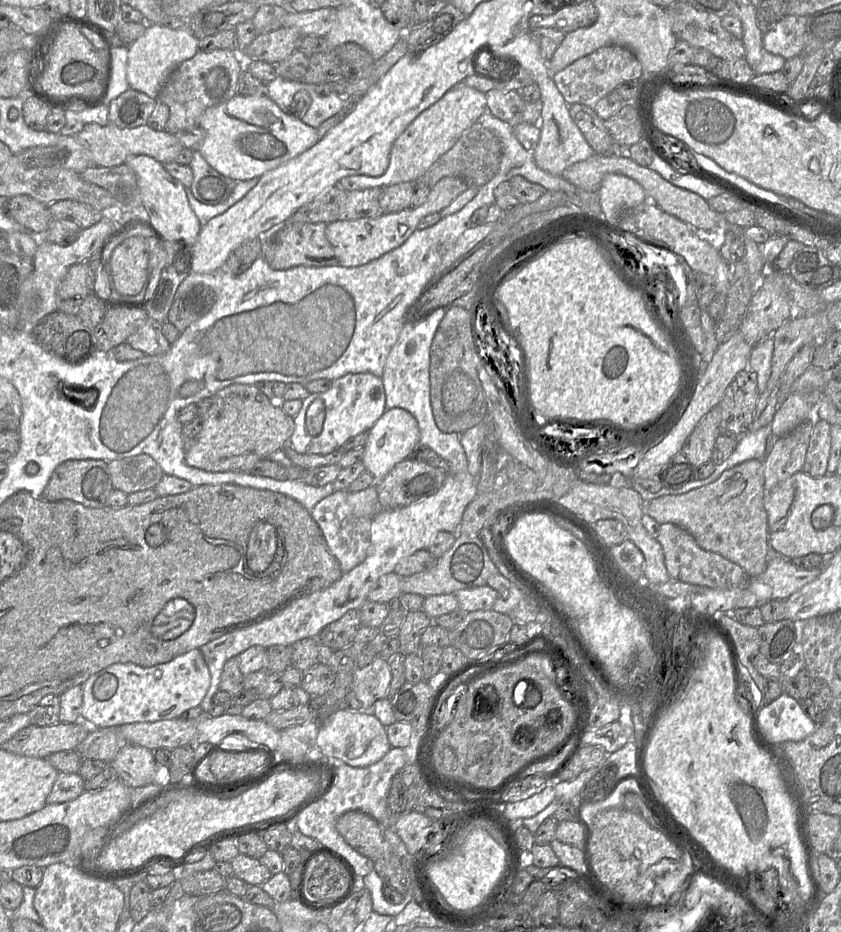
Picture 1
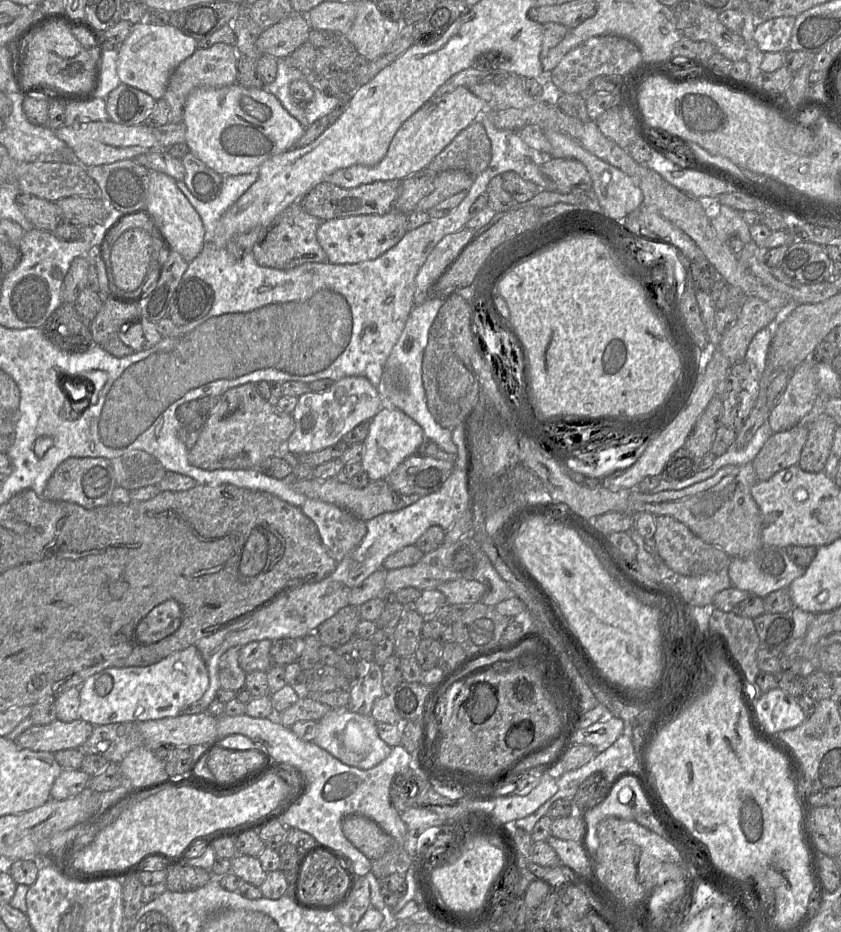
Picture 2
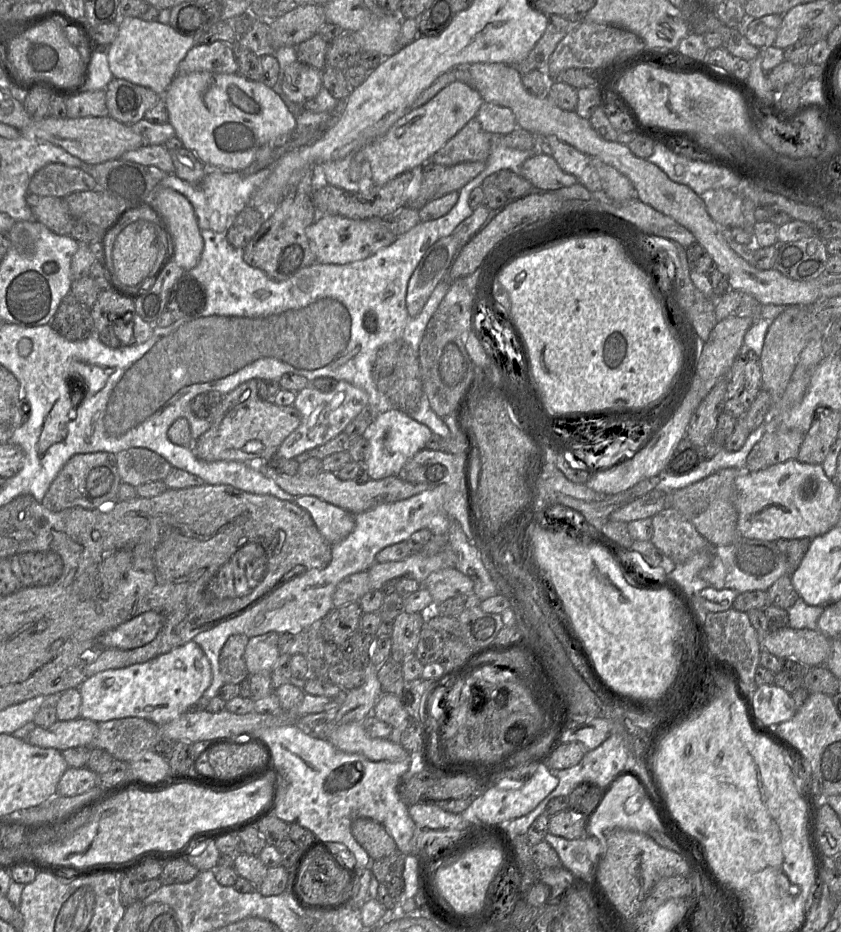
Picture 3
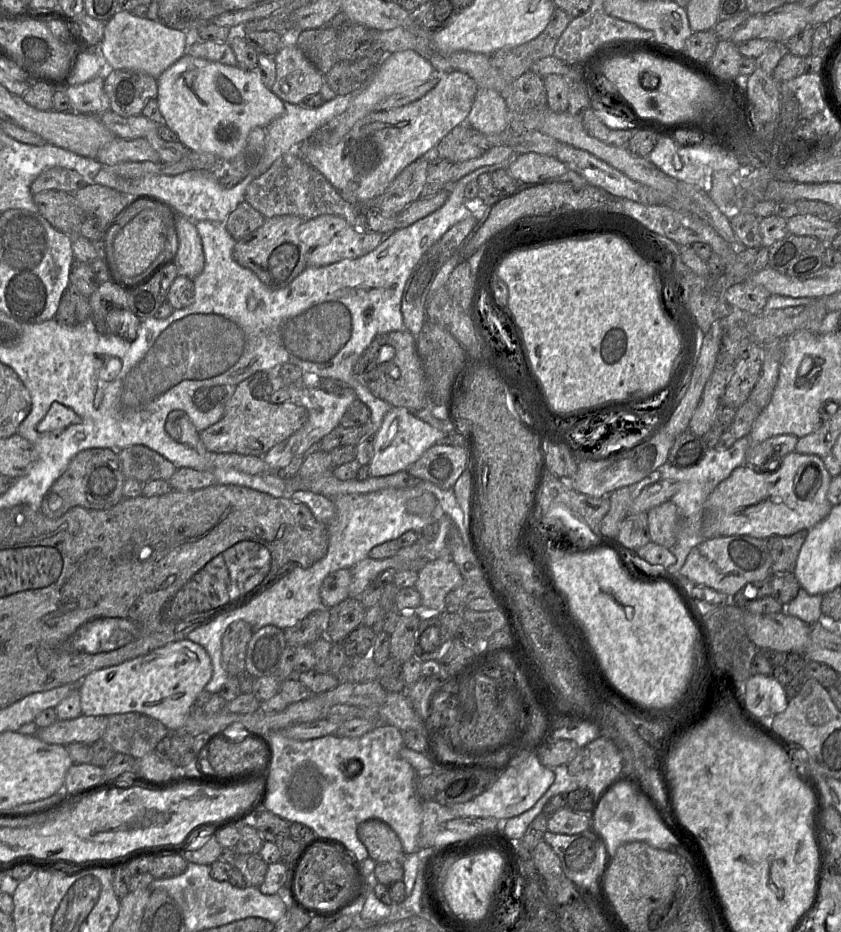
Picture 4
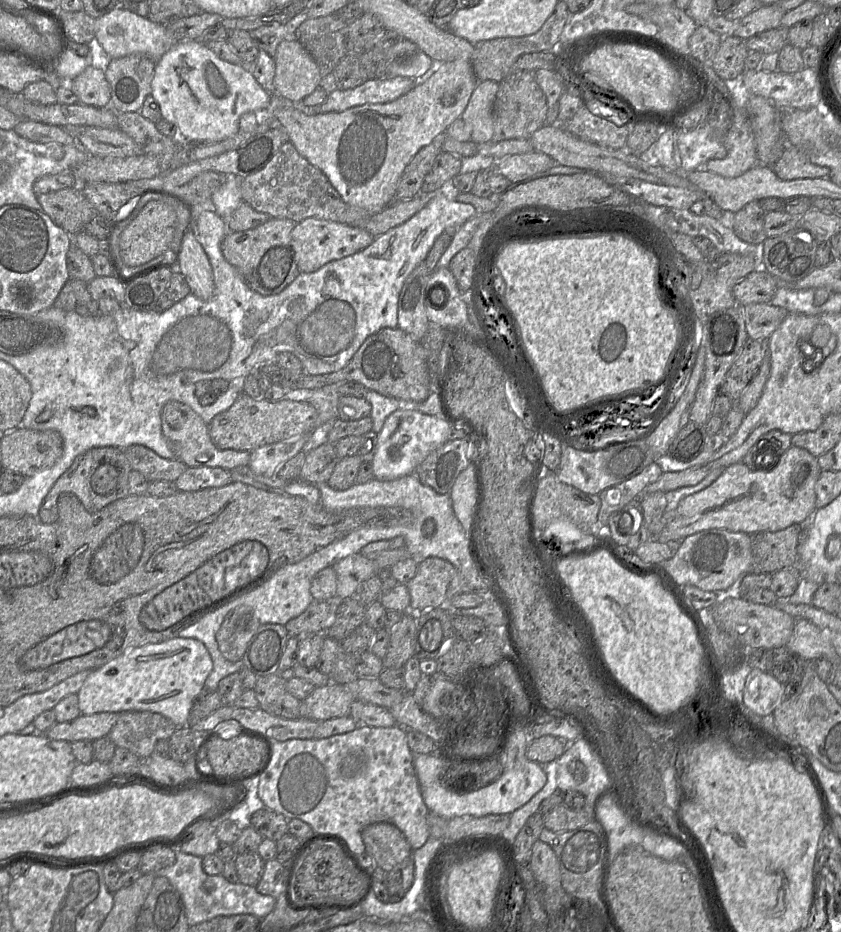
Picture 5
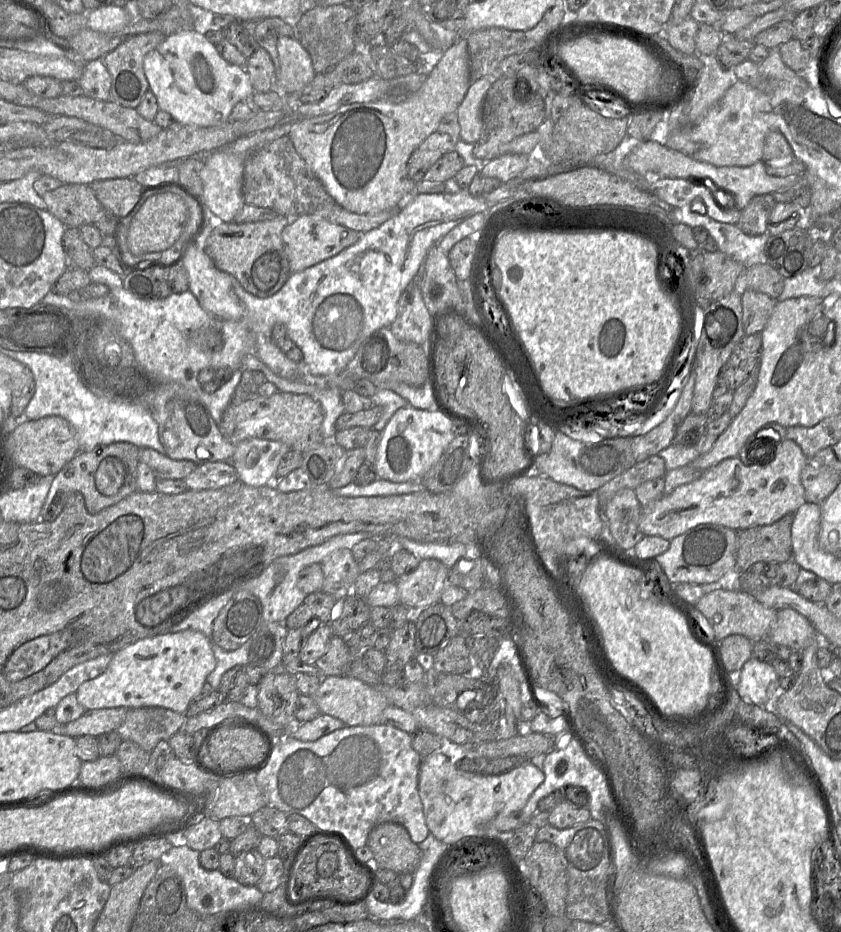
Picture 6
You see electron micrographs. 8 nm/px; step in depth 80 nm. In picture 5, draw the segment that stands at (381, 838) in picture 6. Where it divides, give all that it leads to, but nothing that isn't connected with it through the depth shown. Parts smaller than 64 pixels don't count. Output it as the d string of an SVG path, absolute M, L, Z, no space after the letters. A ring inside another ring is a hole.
M370 824L362 830L361 837L365 852L373 858L375 866L385 870L402 870L412 857L411 846L393 824Z

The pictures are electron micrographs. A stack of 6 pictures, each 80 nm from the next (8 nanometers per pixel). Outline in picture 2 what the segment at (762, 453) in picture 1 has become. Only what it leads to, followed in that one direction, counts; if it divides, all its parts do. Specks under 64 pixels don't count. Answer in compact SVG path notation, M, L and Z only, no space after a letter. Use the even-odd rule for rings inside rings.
M766 421L756 431L753 438L744 449L736 448L734 442L726 453L716 457L715 461L709 468L699 471L693 476L681 481L665 481L661 479L660 485L654 488L650 493L664 490L681 490L712 477L724 466L752 463L772 433L768 421Z

